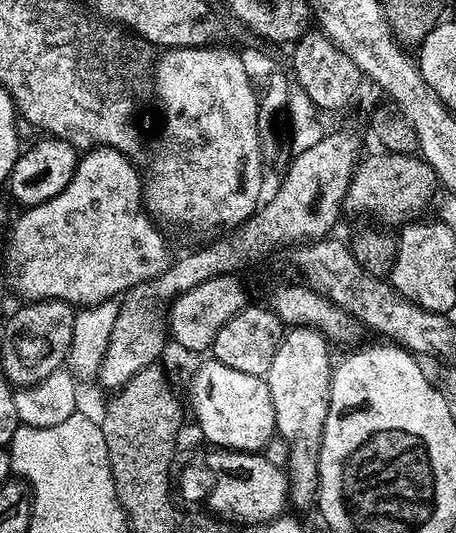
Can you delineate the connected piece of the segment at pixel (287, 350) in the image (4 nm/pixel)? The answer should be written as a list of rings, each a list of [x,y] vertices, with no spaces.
[[[305,326],[289,327],[274,354],[274,362],[270,362],[270,370],[266,377],[266,387],[270,390],[270,404],[274,406],[276,431],[290,446],[286,475],[288,491],[293,501],[304,500],[311,492],[313,495],[320,490],[320,443],[330,406],[330,386],[334,367],[334,359],[332,360],[331,354],[328,353],[328,348],[330,341],[318,329]]]

